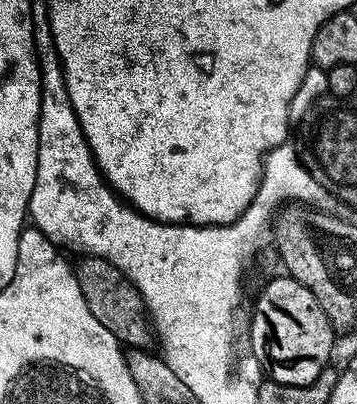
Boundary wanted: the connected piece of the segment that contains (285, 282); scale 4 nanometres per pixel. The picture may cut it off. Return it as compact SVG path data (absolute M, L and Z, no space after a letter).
M289 276L281 277L272 279L259 292L258 299L254 302L254 315L250 318L250 350L254 353L255 360L259 362L257 365L266 366L267 372L270 373L267 374L269 381L297 386L312 384L312 380L316 380L316 376L320 376L320 372L327 369L329 362L326 361L334 350L336 330L330 325L328 316L324 308L320 308L316 296L312 296L312 292L304 288L304 284Z

